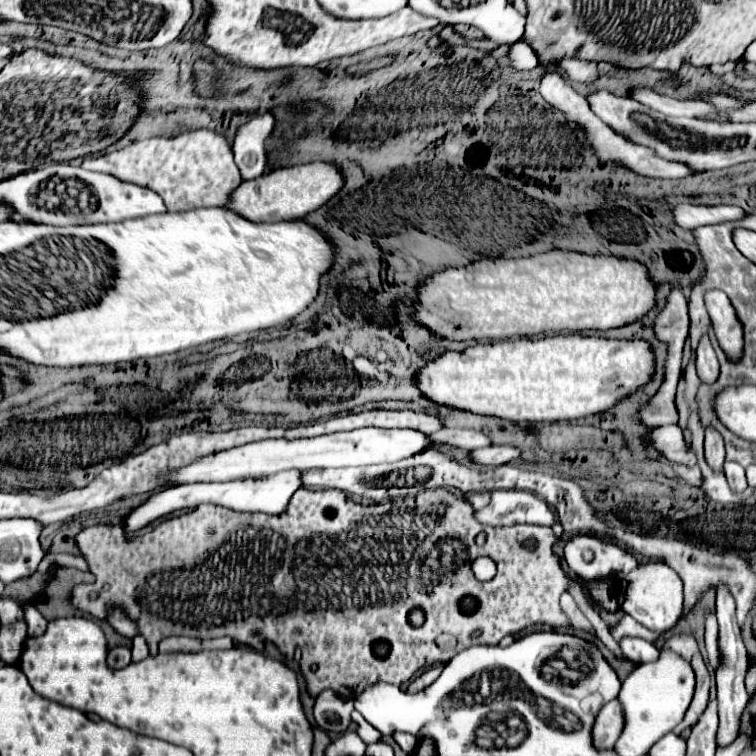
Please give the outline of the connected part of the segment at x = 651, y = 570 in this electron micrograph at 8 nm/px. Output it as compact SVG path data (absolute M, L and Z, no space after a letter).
M664 561L642 563L622 579L620 605L624 613L632 615L644 627L654 629L658 633L668 633L670 629L676 627L678 619L682 617L682 607L684 607L682 579Z

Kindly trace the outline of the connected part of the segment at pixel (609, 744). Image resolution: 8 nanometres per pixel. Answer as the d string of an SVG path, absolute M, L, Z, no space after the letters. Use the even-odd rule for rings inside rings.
M618 699L606 703L594 723L592 735L594 735L594 745L598 749L612 749L614 741L618 741L622 733L622 711L618 705Z

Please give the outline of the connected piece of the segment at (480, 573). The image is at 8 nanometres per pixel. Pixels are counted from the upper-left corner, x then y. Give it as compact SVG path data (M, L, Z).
M480 557L480 559L476 559L472 563L472 571L474 571L478 581L488 581L488 579L492 579L496 575L496 565L488 557Z

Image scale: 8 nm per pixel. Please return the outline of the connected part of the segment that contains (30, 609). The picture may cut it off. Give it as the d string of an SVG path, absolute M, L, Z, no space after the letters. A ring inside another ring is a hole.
M24 601L22 607L24 607L26 623L28 623L28 635L30 635L30 637L38 637L38 635L42 635L42 633L46 631L46 623L48 623L48 621L40 615L40 611L36 609L34 603Z

